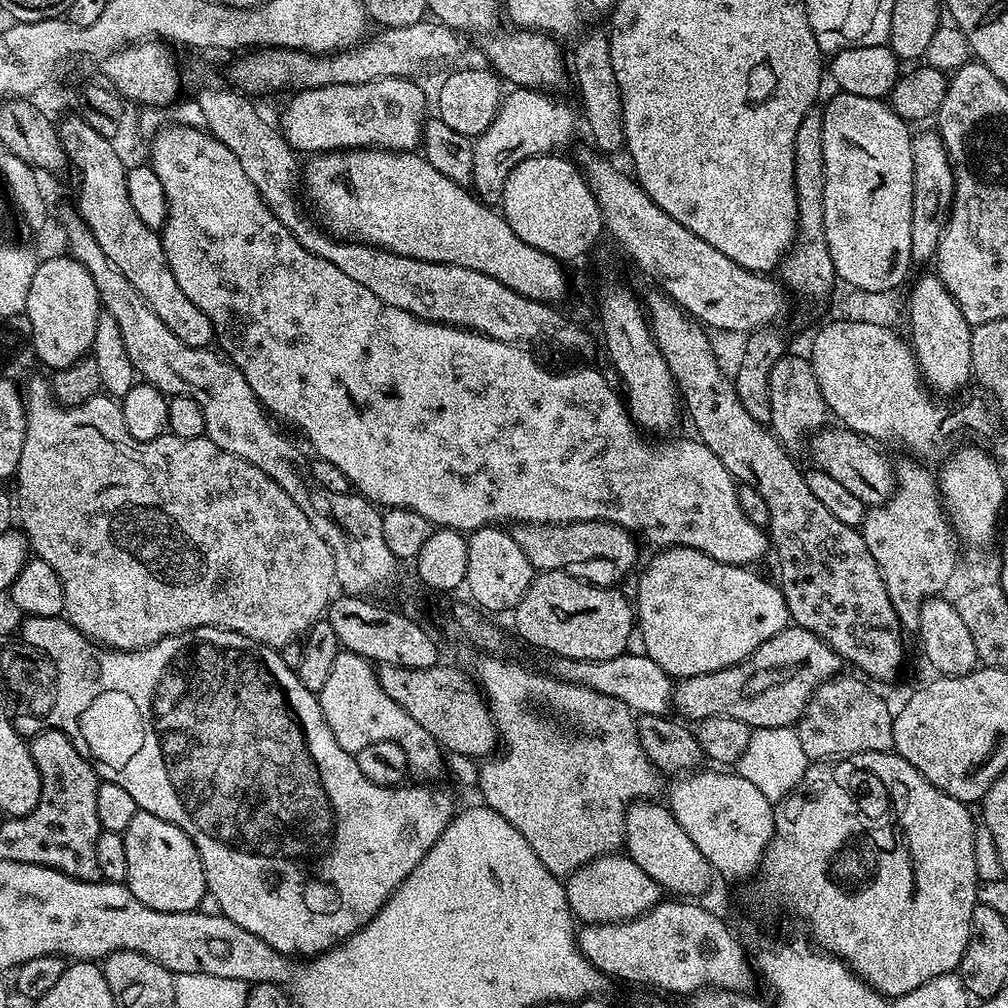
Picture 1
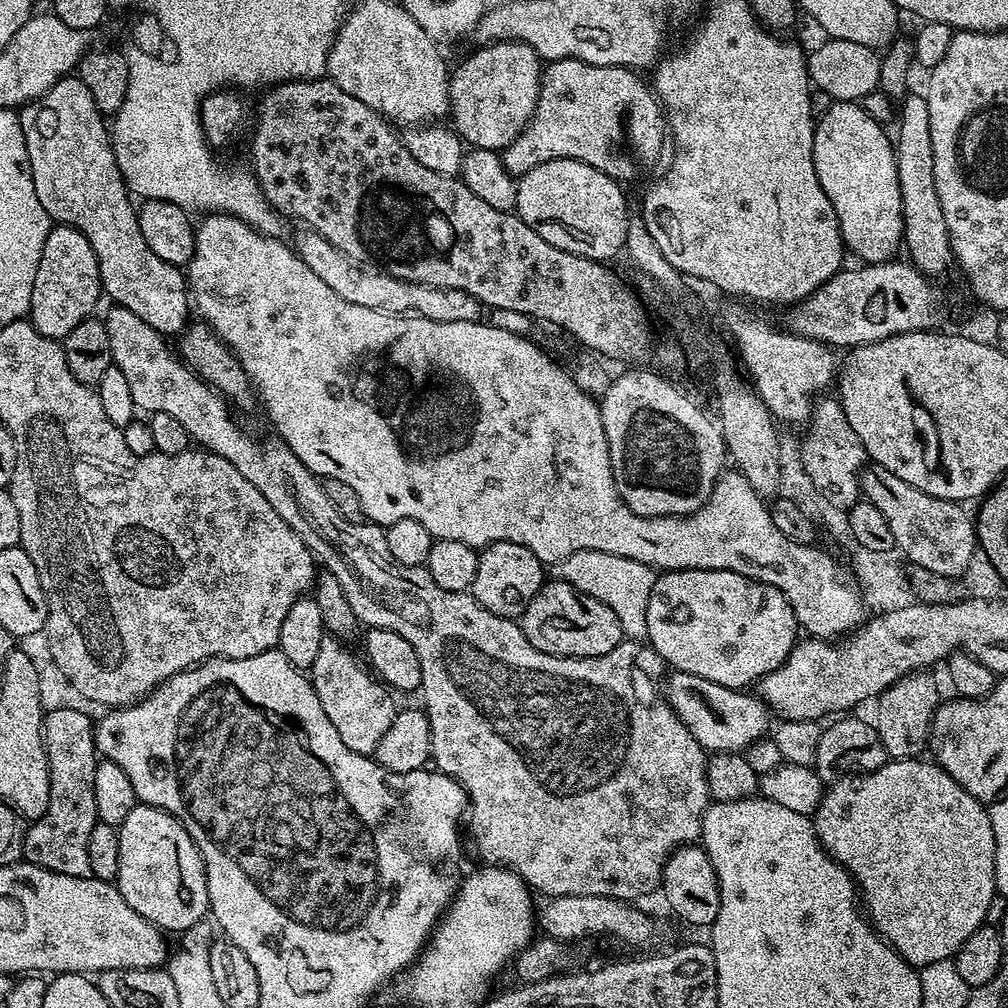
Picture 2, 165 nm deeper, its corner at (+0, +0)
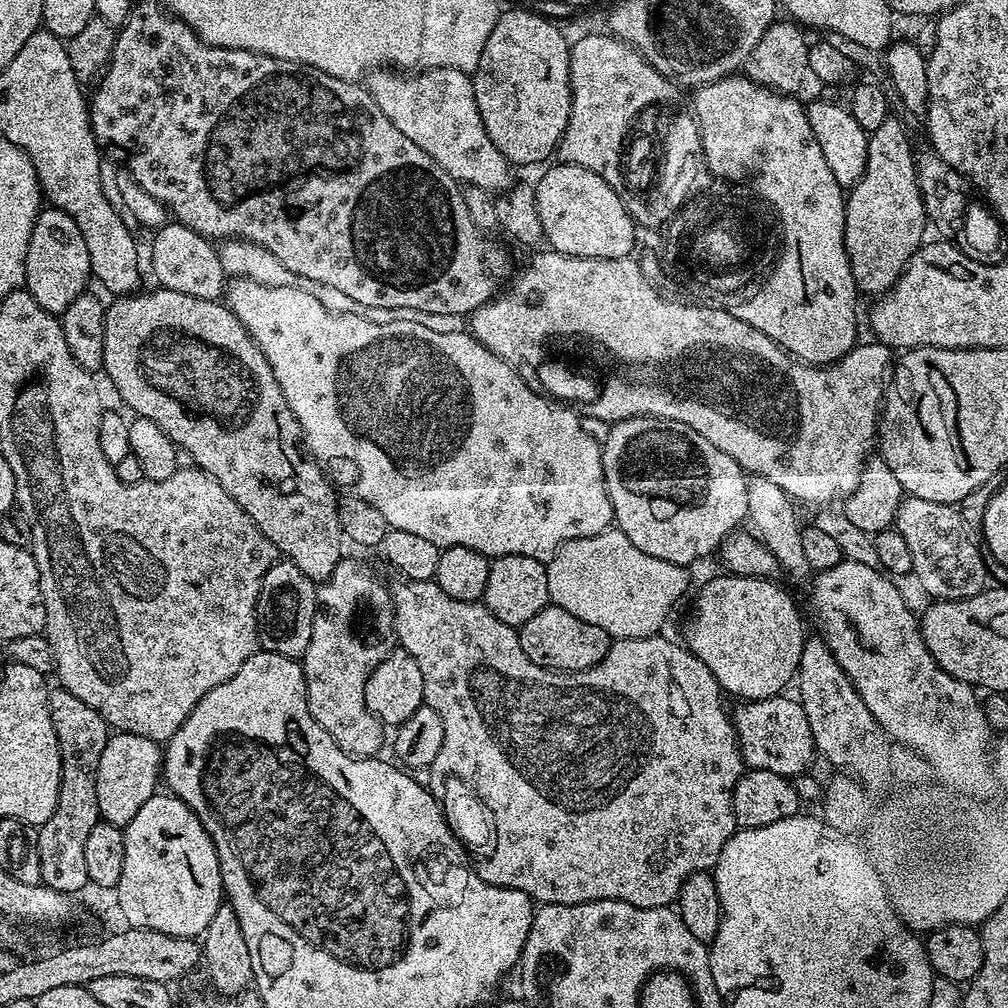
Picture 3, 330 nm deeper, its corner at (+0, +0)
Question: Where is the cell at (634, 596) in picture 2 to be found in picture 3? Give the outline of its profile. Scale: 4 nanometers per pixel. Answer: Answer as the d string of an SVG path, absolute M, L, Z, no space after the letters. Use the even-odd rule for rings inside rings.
M619 530L563 544L546 567L549 601L562 610L570 610L570 614L582 618L582 622L602 626L612 640L657 635L663 629L660 627L668 611L688 588L689 569L685 565L642 554Z

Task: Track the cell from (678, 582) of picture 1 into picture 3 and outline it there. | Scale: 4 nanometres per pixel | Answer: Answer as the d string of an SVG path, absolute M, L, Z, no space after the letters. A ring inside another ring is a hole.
M723 574L716 576L696 596L696 605L692 608L692 621L688 624L686 647L695 654L714 674L721 689L729 697L741 696L741 701L765 700L779 696L788 683L800 671L800 659L806 639L804 624L800 621L800 612L792 601L792 596L784 588L779 588L772 578L762 576L734 576Z

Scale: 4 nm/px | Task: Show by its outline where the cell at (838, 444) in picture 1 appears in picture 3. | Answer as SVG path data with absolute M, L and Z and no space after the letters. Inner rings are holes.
M905 495L896 511L895 529L906 538L912 572L920 584L937 600L965 600L983 592L989 583L990 568L980 557L981 545L968 533L961 509L954 504L926 502L926 498ZM980 547L980 548L979 548ZM988 580L988 581L987 581Z

